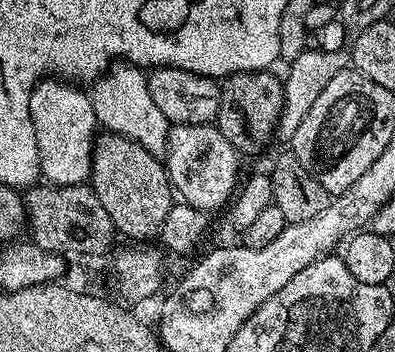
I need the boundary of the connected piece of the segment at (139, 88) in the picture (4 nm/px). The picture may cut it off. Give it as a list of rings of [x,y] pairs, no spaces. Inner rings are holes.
[[[113,64],[109,69],[92,83],[88,91],[91,100],[91,108],[95,108],[98,127],[102,131],[118,134],[143,148],[147,152],[161,156],[169,147],[170,122],[155,100],[151,100],[149,80],[146,71],[139,66],[128,64]]]

